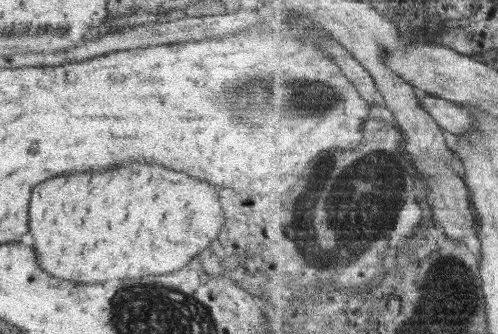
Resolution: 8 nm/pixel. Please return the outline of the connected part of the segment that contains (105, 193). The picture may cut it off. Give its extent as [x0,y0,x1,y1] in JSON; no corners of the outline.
[29,161,225,283]

